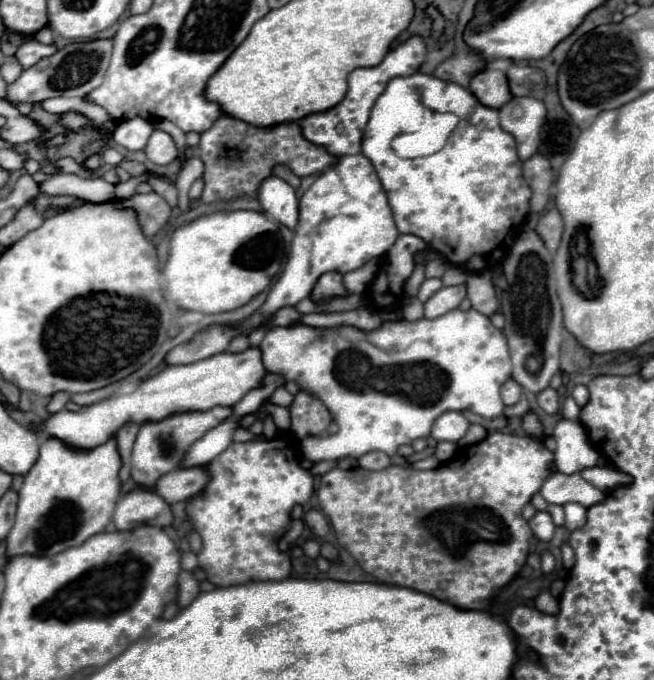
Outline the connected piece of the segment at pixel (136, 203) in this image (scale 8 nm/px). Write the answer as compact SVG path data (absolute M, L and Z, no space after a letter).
M158 193L134 195L132 199L122 199L118 201L118 207L132 207L138 213L138 221L146 237L154 237L170 221L172 215L170 205Z

